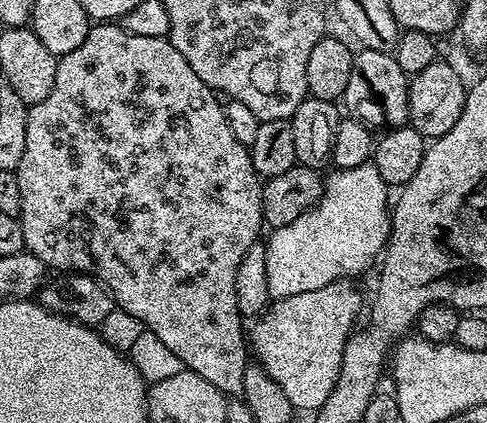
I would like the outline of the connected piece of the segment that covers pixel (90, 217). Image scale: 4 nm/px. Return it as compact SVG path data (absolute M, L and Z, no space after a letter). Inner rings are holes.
M114 22L95 23L84 38L84 42L80 42L80 46L76 46L76 50L58 57L56 82L52 82L52 90L48 94L48 98L44 98L44 102L36 102L29 105L26 114L24 154L18 163L16 175L18 185L20 186L20 202L22 203L20 223L22 225L22 243L25 251L35 255L40 262L46 265L47 269L57 270L59 273L89 272L90 275L95 276L106 287L119 309L127 311L133 318L138 319L144 326L145 331L156 334L156 338L160 338L160 342L164 342L164 346L168 346L168 350L172 350L172 354L176 354L176 358L180 358L183 369L200 374L200 378L208 378L208 382L212 382L212 386L219 388L223 394L231 394L230 392L235 392L235 394L241 393L245 370L248 365L248 359L246 359L246 352L248 356L248 336L245 331L242 333L244 319L240 310L237 309L236 270L239 269L240 260L244 258L244 254L248 252L248 248L253 244L259 243L260 236L258 236L258 231L263 231L264 228L262 218L263 181L260 179L257 170L253 168L249 147L236 142L236 134L232 134L232 126L228 126L228 118L226 117L223 101L219 99L214 89L208 87L204 82L200 82L199 76L196 75L196 70L192 70L192 66L188 66L188 62L184 62L184 54L180 54L180 50L176 50L176 46L172 46L167 37L143 38L141 34L128 34L125 28Z

